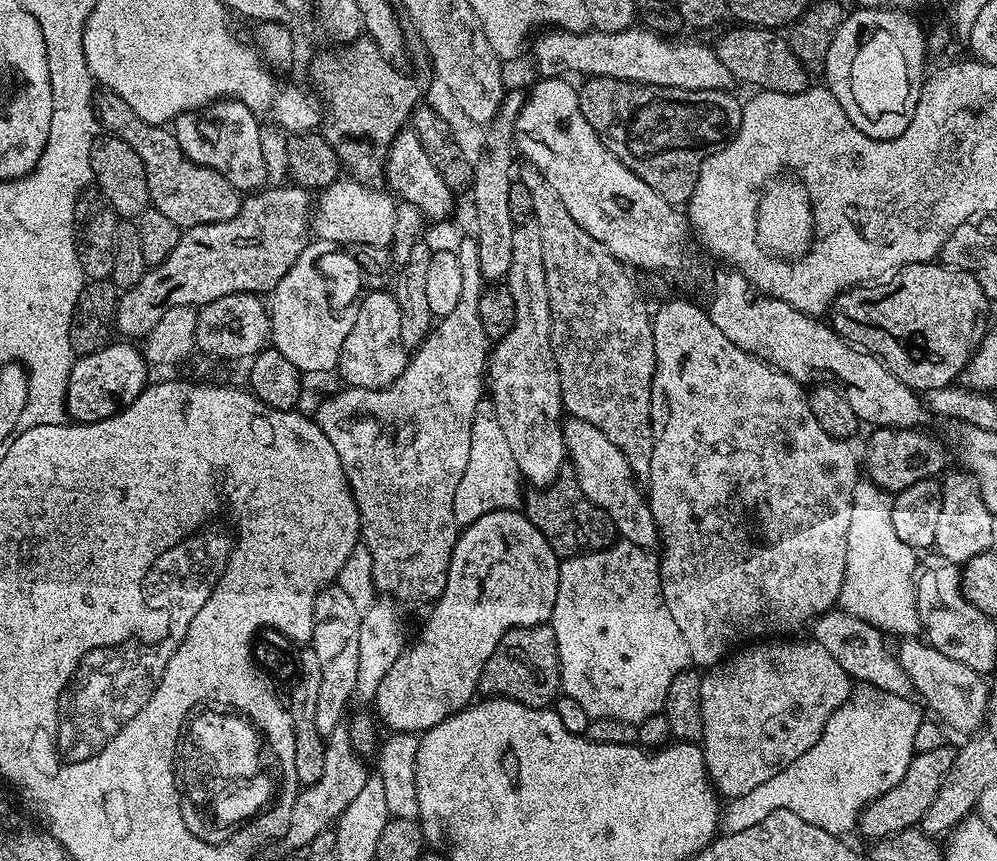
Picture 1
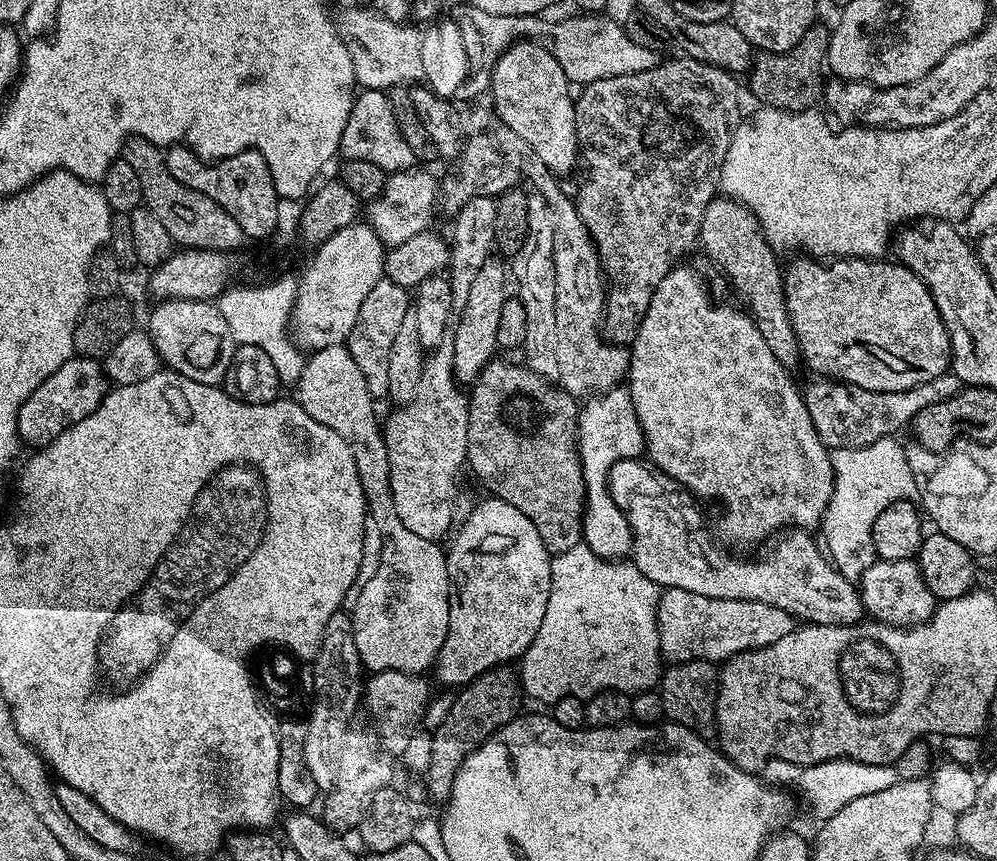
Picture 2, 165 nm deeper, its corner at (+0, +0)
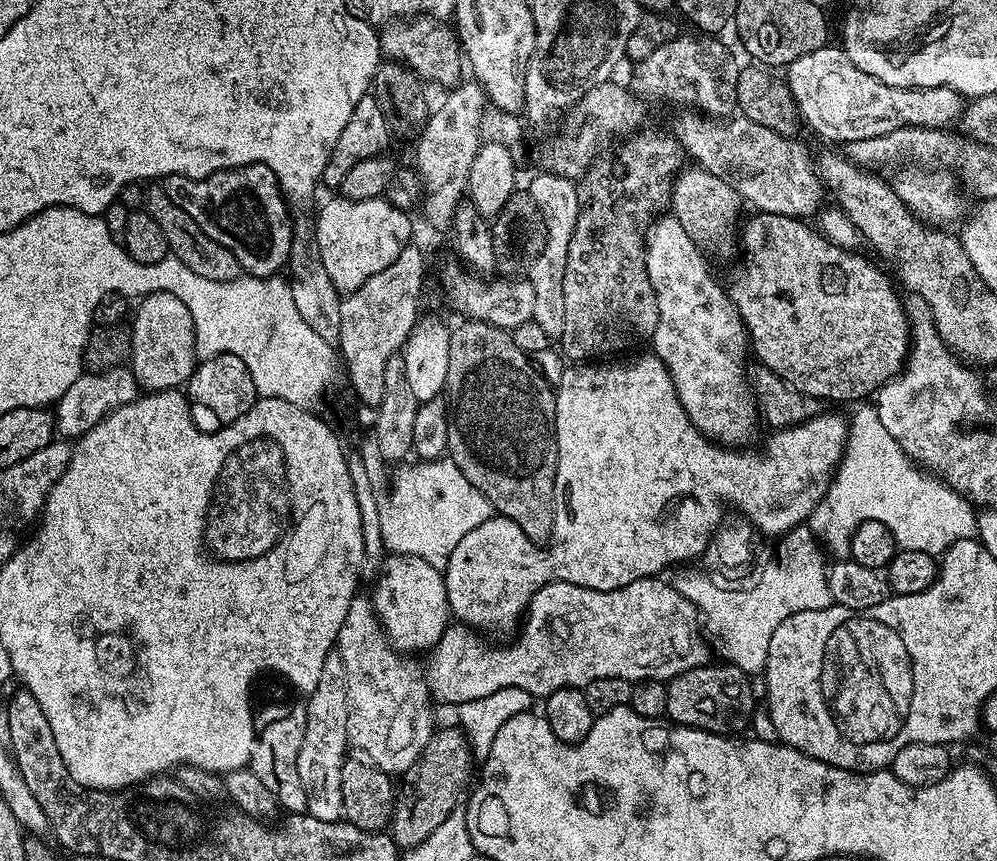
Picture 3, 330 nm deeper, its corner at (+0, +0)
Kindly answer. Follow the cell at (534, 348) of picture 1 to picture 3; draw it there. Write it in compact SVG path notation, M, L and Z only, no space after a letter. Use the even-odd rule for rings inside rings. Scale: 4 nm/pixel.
M545 170L538 172L537 176L526 185L526 191L529 196L534 198L538 210L542 210L542 218L546 222L546 246L542 250L542 254L538 254L532 269L526 273L527 280L534 286L534 314L531 320L538 322L538 326L542 326L542 330L549 338L558 338L562 334L566 322L566 305L562 299L562 280L566 274L566 256L570 254L570 240L574 238L574 226L580 209L578 184L576 180L558 176L556 173Z

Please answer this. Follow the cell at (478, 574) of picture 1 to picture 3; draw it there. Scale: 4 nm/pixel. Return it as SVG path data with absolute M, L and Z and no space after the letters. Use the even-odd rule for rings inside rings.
M493 514L486 522L482 522L482 526L474 526L474 530L470 530L470 534L466 534L466 538L462 538L458 546L454 546L442 573L451 615L469 628L484 634L508 632L512 627L513 631L528 611L528 604L534 594L553 579L552 564L545 549L535 544L513 520L499 514Z

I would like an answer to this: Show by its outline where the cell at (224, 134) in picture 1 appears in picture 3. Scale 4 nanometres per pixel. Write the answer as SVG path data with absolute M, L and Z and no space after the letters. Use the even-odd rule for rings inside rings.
M244 164L240 168L224 168L201 180L166 176L162 187L174 206L186 210L186 214L198 222L202 234L236 254L241 269L247 275L274 276L287 265L294 220L291 220L289 206L270 166Z

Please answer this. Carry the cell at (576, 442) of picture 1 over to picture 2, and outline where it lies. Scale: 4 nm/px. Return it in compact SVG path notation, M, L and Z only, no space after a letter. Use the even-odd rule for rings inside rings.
M640 458L614 462L614 466L608 474L608 493L610 494L610 498L614 502L614 506L616 506L618 510L622 510L622 514L632 531L632 550L630 553L631 563L636 564L638 570L642 570L642 574L646 574L646 578L650 578L650 582L660 585L661 589L677 588L678 590L690 590L690 594L702 594L706 598L726 598L727 600L753 600L754 602L766 602L770 606L776 606L778 610L786 610L797 621L807 622L808 624L821 624L822 626L842 626L843 624L846 624L849 626L856 626L859 625L858 622L860 619L865 619L866 613L864 611L864 603L860 601L859 587L857 587L853 581L847 580L837 568L833 567L831 561L826 559L821 545L817 543L817 541L817 545L812 541L811 536L813 535L809 531L801 528L792 528L791 530L781 531L779 535L767 545L767 548L769 548L768 553L766 553L765 556L760 556L757 560L739 560L738 557L731 556L728 552L723 552L723 550L720 549L702 529L695 528L695 526L691 524L691 522L688 521L687 514L676 505L675 494L667 492L667 490L663 488L663 484L666 484L665 477L661 475L655 467L649 466Z

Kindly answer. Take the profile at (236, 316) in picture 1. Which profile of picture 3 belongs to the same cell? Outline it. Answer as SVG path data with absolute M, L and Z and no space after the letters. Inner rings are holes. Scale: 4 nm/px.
M155 292L143 297L135 305L131 317L132 359L130 367L137 385L145 393L171 392L187 385L192 371L196 369L196 331L190 310L182 298L173 292Z

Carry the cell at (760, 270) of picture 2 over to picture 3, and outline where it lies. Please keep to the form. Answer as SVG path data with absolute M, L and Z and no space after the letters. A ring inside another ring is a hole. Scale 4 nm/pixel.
M685 167L677 172L676 179L672 182L671 215L675 216L682 230L686 230L686 234L690 234L692 241L702 250L728 248L732 240L734 244L738 236L738 221L741 219L740 206L742 207L742 199L739 194L721 178L702 167Z

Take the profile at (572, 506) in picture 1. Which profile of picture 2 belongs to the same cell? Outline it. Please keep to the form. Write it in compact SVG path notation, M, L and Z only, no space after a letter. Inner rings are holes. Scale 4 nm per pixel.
M493 358L480 372L480 377L471 385L468 396L468 458L467 467L472 467L474 475L480 479L480 484L485 488L485 493L491 494L495 499L502 502L510 502L510 506L522 510L530 522L534 522L534 530L538 530L538 538L546 546L550 554L565 552L574 545L581 543L584 531L584 475L580 465L580 450L576 435L576 422L578 419L578 404L567 392L561 390L555 383L549 382L545 377L534 374L523 363L507 364L501 358Z

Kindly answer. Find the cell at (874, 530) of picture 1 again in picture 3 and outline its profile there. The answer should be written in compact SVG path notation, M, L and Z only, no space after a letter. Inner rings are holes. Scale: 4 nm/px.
M864 402L857 408L860 409L848 420L848 441L844 447L844 457L836 467L836 474L832 477L822 502L818 502L810 517L812 533L821 545L831 555L833 552L833 557L850 557L850 542L854 530L867 520L882 522L882 526L886 526L896 539L897 545L906 552L918 550L939 557L954 542L973 539L976 536L978 512L968 497L960 495L943 480L921 470L909 460L908 455L898 446L898 442L894 442L894 438L886 431L886 426L882 426L882 418L878 418L875 406Z

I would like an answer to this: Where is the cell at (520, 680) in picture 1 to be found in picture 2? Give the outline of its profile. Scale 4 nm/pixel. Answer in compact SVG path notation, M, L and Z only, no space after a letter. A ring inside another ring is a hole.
M501 666L483 672L477 680L463 685L460 692L452 700L444 721L431 733L432 757L426 773L428 792L439 802L447 801L448 792L452 788L452 780L462 766L462 762L480 744L485 744L489 738L502 726L506 726L521 715L520 700L522 689L515 671L511 667Z

